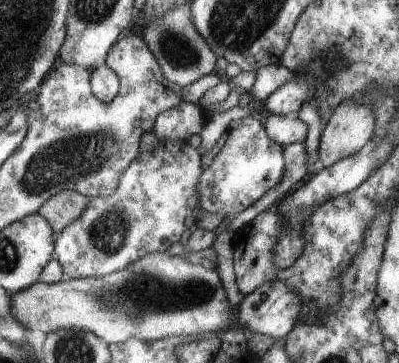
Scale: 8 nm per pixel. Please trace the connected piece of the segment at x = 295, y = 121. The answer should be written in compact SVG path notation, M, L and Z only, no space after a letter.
M272 114L266 118L264 126L269 136L283 147L304 142L309 133L308 124L295 115Z

